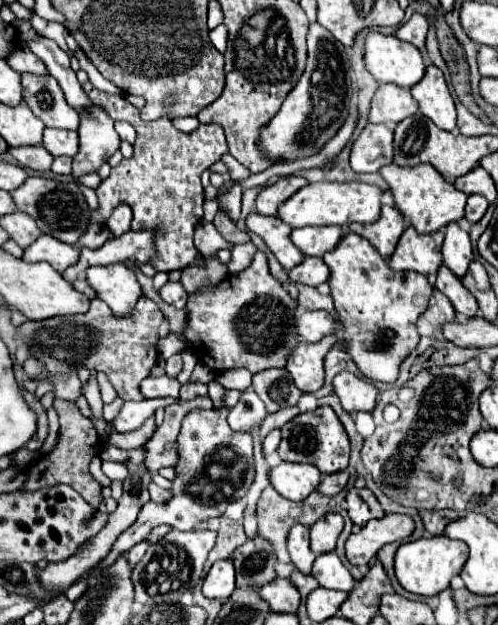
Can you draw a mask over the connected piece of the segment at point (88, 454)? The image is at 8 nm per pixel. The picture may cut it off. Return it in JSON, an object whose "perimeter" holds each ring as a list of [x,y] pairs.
{"perimeter":[[[54,400],[54,408],[58,412],[60,418],[60,436],[58,442],[54,446],[52,452],[40,456],[36,460],[36,464],[30,464],[26,472],[26,482],[20,490],[36,490],[48,484],[70,484],[72,488],[76,488],[76,492],[92,506],[98,508],[100,504],[100,484],[92,478],[92,474],[88,472],[90,460],[94,456],[100,454],[100,434],[94,426],[94,422],[90,418],[86,418],[74,402],[66,402],[66,400]]]}

